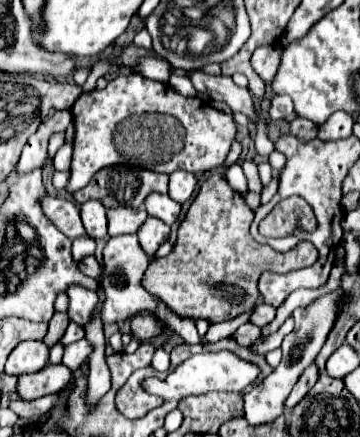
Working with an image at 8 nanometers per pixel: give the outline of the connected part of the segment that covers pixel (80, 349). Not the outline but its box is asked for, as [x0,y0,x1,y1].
[63,339,93,371]

